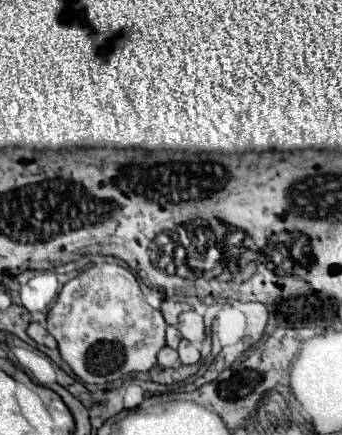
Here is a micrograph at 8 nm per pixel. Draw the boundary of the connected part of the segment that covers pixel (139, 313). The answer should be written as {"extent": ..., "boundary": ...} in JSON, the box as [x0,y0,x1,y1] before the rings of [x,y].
{"extent":[47,263,165,383],"boundary":[[[117,263],[91,265],[75,279],[67,281],[47,315],[47,331],[55,337],[61,359],[85,383],[109,383],[121,379],[125,373],[149,371],[155,367],[157,353],[165,345],[165,327],[163,315],[145,301],[135,275]]]}

